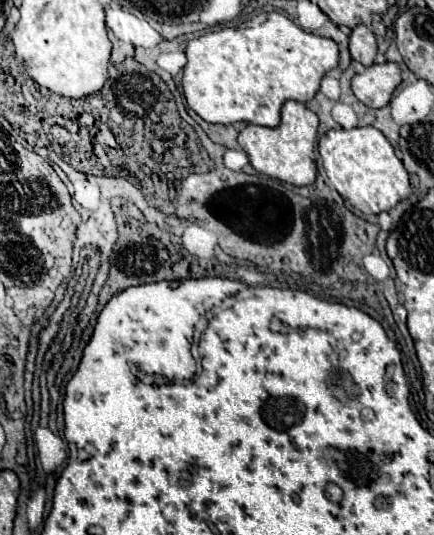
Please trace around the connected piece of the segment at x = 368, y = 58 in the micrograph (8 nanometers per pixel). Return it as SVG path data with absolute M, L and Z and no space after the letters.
M365 24L355 26L351 32L351 38L349 38L349 50L351 50L353 60L361 62L363 66L371 66L375 62L375 54L377 54L375 34Z

